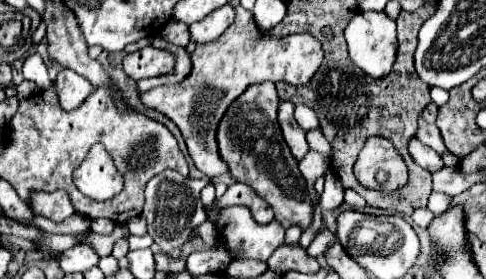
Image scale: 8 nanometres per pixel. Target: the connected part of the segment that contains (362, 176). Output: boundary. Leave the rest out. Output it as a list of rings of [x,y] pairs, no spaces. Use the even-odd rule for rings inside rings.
[[[369,137],[365,141],[365,145],[363,145],[357,161],[355,161],[355,175],[357,175],[359,183],[363,183],[363,187],[371,187],[371,189],[382,190],[387,193],[397,189],[397,187],[401,187],[407,181],[407,165],[389,139]],[[379,169],[387,173],[387,179],[381,184],[376,182],[376,175]]]

